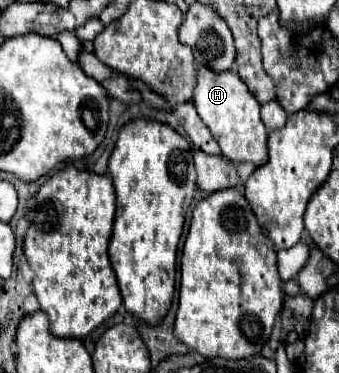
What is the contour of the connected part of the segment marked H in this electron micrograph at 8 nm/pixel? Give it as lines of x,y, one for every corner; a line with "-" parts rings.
207,67
199,69
197,89
195,89
195,107
203,123
209,127
213,139
219,143
223,155
237,161
251,161
255,167
261,167
267,157
267,129
259,117
261,105
249,93
247,85
237,73
213,73

